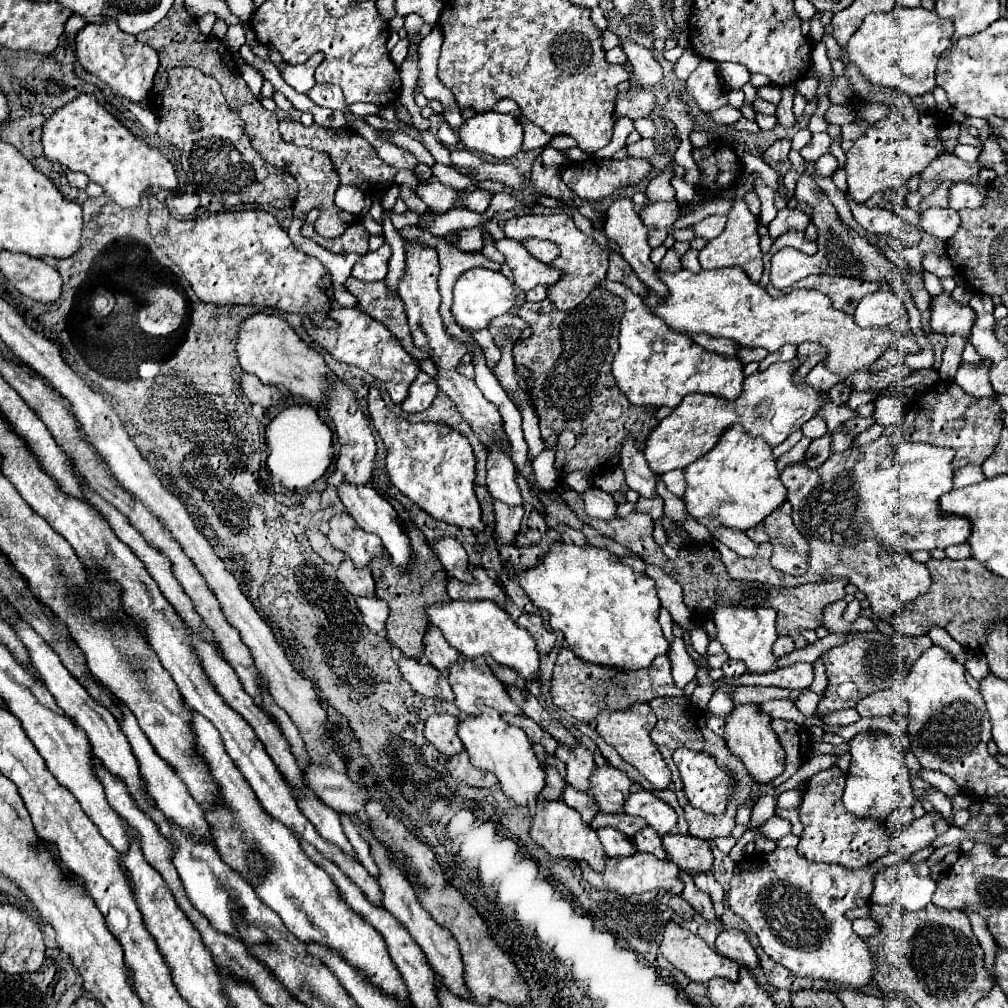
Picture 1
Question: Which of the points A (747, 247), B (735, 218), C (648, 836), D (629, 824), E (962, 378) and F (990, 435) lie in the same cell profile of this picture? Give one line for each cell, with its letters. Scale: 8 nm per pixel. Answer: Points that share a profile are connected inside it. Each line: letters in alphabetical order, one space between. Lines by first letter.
A B
C
D
E
F

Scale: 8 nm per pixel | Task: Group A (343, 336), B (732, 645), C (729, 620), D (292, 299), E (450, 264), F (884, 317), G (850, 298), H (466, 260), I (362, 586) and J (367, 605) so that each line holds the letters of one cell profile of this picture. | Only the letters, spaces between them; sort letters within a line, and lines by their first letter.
A
B C
D
E H
F
G
I
J

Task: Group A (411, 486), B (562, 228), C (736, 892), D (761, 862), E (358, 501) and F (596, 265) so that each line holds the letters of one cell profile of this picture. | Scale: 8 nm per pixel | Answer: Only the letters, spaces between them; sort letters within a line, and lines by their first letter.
A
B F
C D
E

